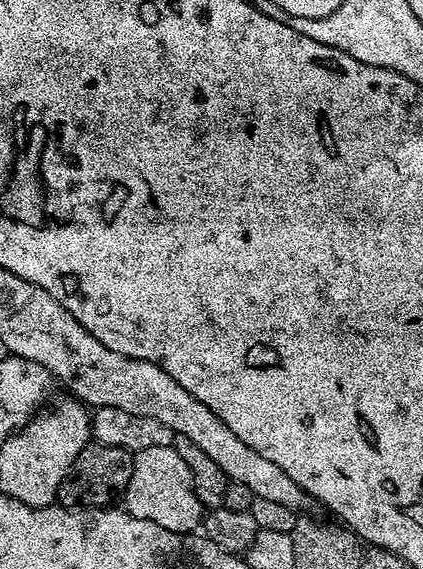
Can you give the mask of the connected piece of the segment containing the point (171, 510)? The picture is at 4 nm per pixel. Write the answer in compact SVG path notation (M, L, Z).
M175 445L151 446L135 451L130 472L130 484L122 499L123 509L138 520L150 520L169 532L191 534L201 529L206 507L194 492L194 480L186 460L178 456Z

